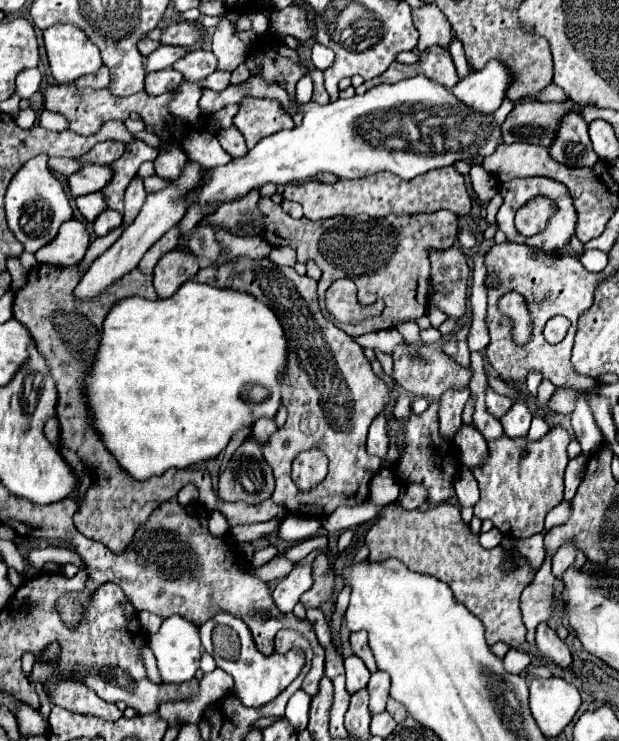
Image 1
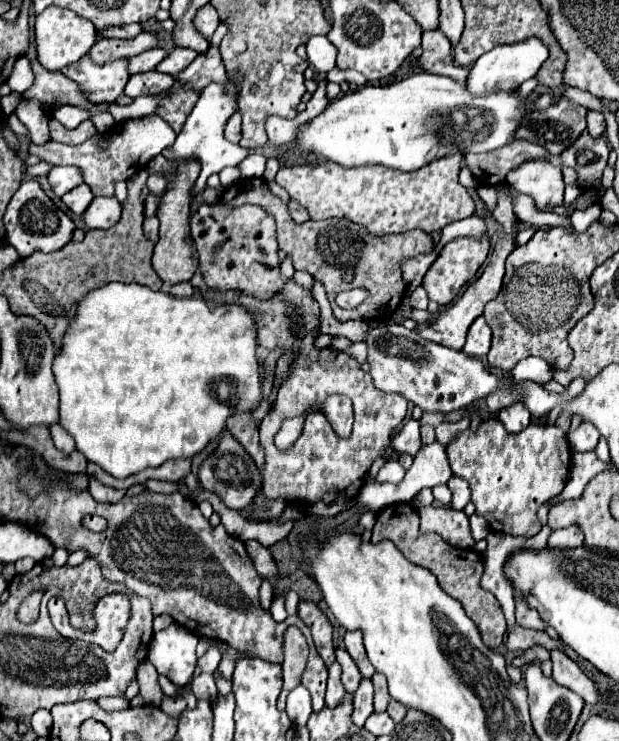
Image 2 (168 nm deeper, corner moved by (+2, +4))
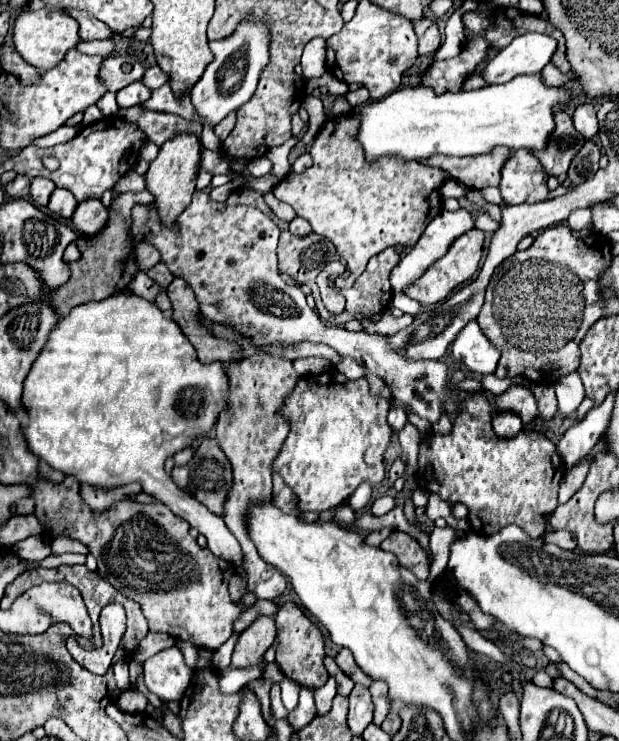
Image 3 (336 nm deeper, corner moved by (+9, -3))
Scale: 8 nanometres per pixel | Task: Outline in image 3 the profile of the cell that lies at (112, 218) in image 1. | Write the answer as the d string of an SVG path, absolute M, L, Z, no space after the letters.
M85 200L73 214L73 226L79 234L97 234L107 224L107 208L101 200Z

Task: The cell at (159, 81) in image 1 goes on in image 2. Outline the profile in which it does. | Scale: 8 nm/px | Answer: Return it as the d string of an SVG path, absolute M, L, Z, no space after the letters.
M148 71L148 73L138 73L130 75L124 93L132 99L142 97L142 95L158 95L162 91L168 91L174 85L174 77L158 71Z

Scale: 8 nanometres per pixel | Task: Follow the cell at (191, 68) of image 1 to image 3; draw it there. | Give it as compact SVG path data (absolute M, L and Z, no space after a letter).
M157 64L151 66L151 68L147 68L147 72L145 72L145 76L143 76L143 84L145 84L147 88L155 90L155 88L163 86L165 82L167 82L167 74L165 74Z

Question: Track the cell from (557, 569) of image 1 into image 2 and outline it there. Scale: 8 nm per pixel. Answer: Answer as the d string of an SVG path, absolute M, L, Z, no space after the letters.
M578 525L556 529L548 539L550 547L580 547L582 543L584 543L584 533L580 531Z

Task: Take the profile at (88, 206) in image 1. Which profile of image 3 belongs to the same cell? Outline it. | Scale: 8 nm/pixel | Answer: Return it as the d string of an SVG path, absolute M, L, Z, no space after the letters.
M57 188L57 190L51 194L47 208L49 208L51 212L63 216L63 218L71 218L73 212L75 212L75 208L77 208L77 204L79 204L79 202L75 200L75 196L71 196L71 192L67 192L67 190L63 190L63 188Z

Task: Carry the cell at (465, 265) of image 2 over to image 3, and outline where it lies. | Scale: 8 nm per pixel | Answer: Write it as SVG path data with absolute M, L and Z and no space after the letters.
M473 228L465 234L461 234L449 248L449 252L439 258L435 264L431 264L427 268L427 272L415 282L411 284L405 294L417 302L421 302L423 306L429 306L429 304L437 304L437 302L443 302L451 292L453 288L457 288L459 284L467 282L473 278L473 274L477 272L477 266L479 266L479 260L481 260L481 252L483 252L483 232L479 228Z

